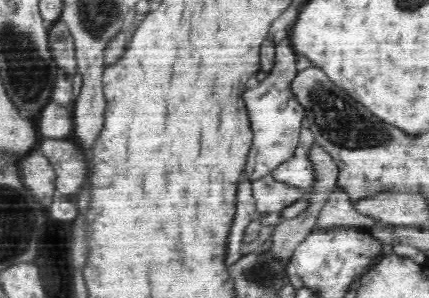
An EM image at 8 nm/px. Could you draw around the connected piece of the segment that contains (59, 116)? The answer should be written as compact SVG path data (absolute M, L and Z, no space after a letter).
M50 102L41 108L38 128L40 134L46 138L70 138L74 130L73 115L68 112L66 105Z

